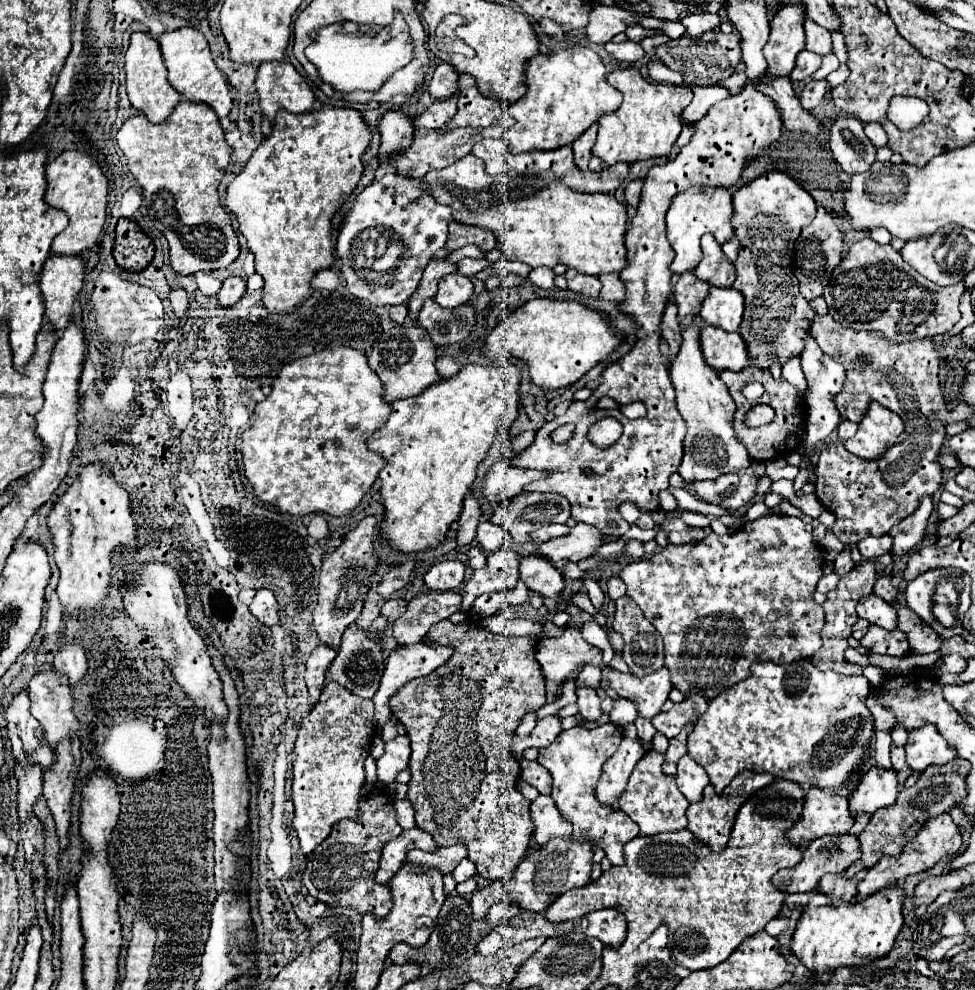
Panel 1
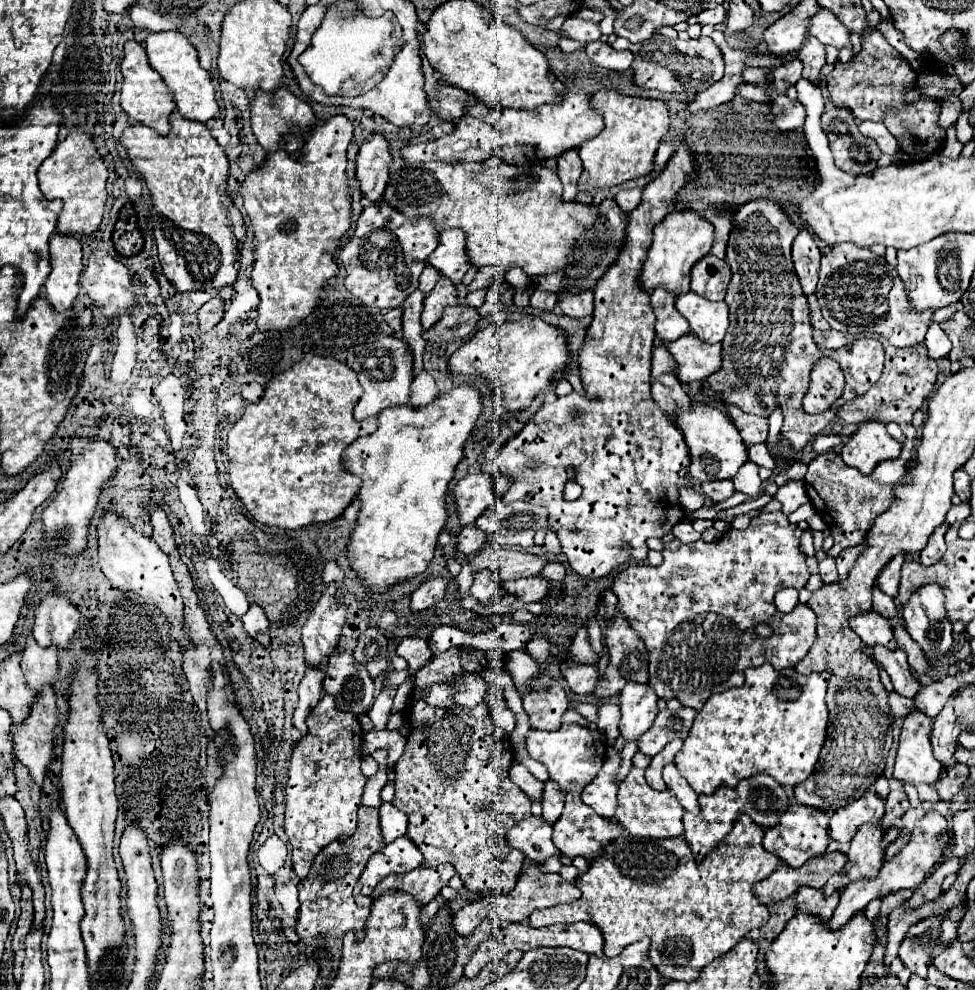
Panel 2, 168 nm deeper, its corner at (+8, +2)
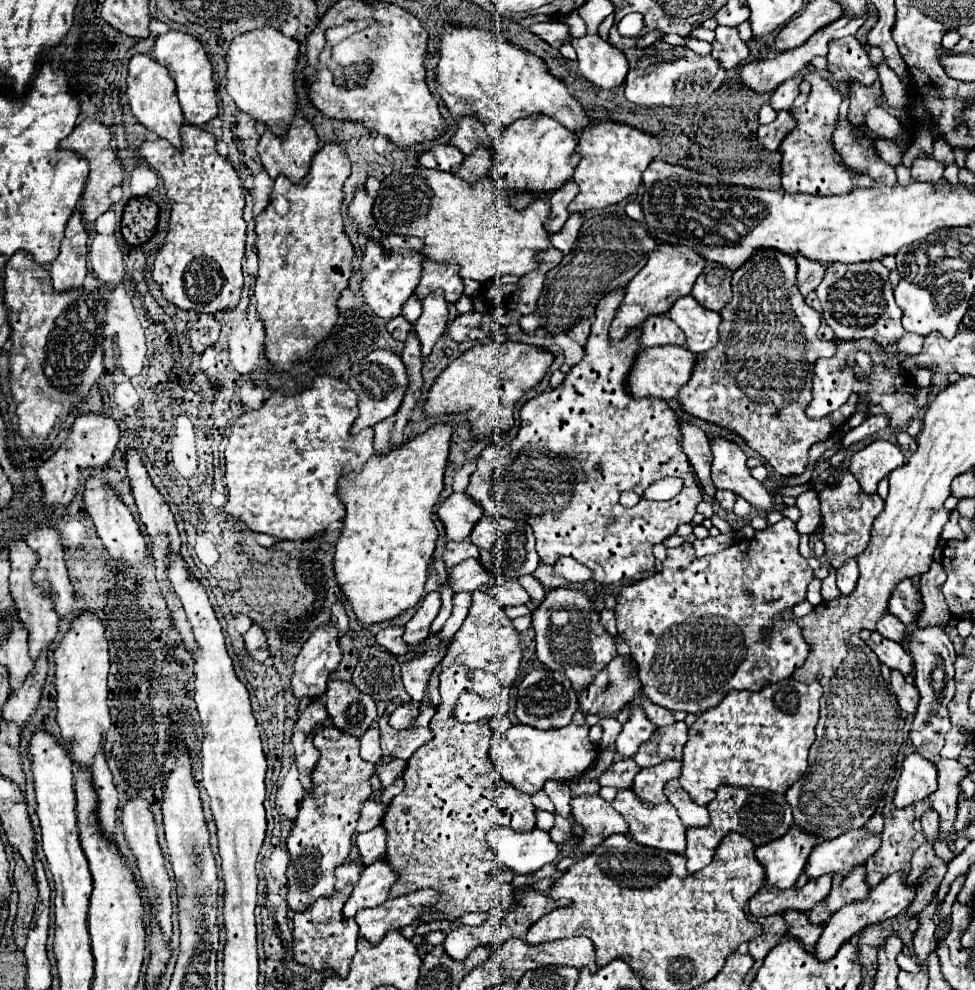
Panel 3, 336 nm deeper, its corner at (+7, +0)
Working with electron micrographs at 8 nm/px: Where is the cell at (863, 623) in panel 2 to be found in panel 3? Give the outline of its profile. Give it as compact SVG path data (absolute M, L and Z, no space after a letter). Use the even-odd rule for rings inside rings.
M861 631L861 639L873 649L873 653L879 657L879 661L883 665L887 665L889 669L899 671L903 677L907 677L913 671L913 661L899 643L893 643L873 631Z

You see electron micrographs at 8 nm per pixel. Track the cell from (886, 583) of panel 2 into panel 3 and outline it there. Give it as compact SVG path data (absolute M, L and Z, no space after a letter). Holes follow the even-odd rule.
M905 579L903 583L897 585L893 597L891 597L891 607L889 613L895 615L901 623L911 625L917 621L917 615L923 611L923 599L919 595L919 591L915 589L915 585Z

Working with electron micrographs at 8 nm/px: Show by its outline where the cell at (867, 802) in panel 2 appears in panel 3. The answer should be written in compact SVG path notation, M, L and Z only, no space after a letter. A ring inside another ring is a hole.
M851 829L837 839L819 843L809 855L805 875L817 879L819 875L829 873L833 877L833 887L837 887L855 867L865 865L879 847L879 835L869 835L865 829Z

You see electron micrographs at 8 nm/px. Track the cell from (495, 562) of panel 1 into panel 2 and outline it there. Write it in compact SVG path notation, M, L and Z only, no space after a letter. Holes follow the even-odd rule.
M482 569L474 575L474 583L470 587L470 595L478 599L480 603L495 603L498 597L504 595L505 591L501 588L498 581L494 581L494 575L488 569Z

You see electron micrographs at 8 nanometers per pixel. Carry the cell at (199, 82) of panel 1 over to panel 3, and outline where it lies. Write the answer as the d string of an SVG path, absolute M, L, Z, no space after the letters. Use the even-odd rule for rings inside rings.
M169 31L157 37L155 49L153 49L155 59L169 71L171 79L177 85L177 95L179 103L185 115L185 121L189 125L205 125L217 115L217 97L215 97L215 81L213 81L213 67L211 61L203 49L203 45L187 33L181 31Z

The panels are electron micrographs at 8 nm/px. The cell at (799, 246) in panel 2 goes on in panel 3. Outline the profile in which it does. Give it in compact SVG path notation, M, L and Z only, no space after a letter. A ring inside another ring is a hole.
M797 255L795 261L797 261L797 287L799 287L801 295L805 297L811 291L815 291L817 285L821 283L821 279L825 275L825 267L821 263L815 263L801 255Z

